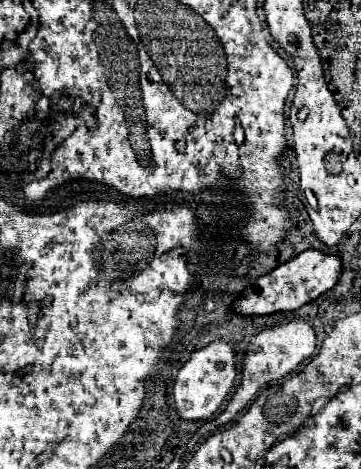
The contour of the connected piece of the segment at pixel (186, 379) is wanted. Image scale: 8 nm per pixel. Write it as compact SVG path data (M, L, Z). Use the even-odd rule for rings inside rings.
M215 340L205 348L199 348L183 364L173 386L173 398L177 412L185 420L209 420L221 408L223 400L231 392L237 376L237 352L231 342Z

